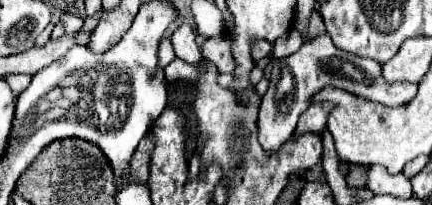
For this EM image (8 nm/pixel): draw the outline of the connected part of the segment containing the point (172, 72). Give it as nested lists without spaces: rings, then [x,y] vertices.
[[[175,58],[165,68],[165,77],[168,82],[178,81],[179,79],[197,80],[197,70],[204,63],[201,59],[198,63],[187,63],[179,58]]]

